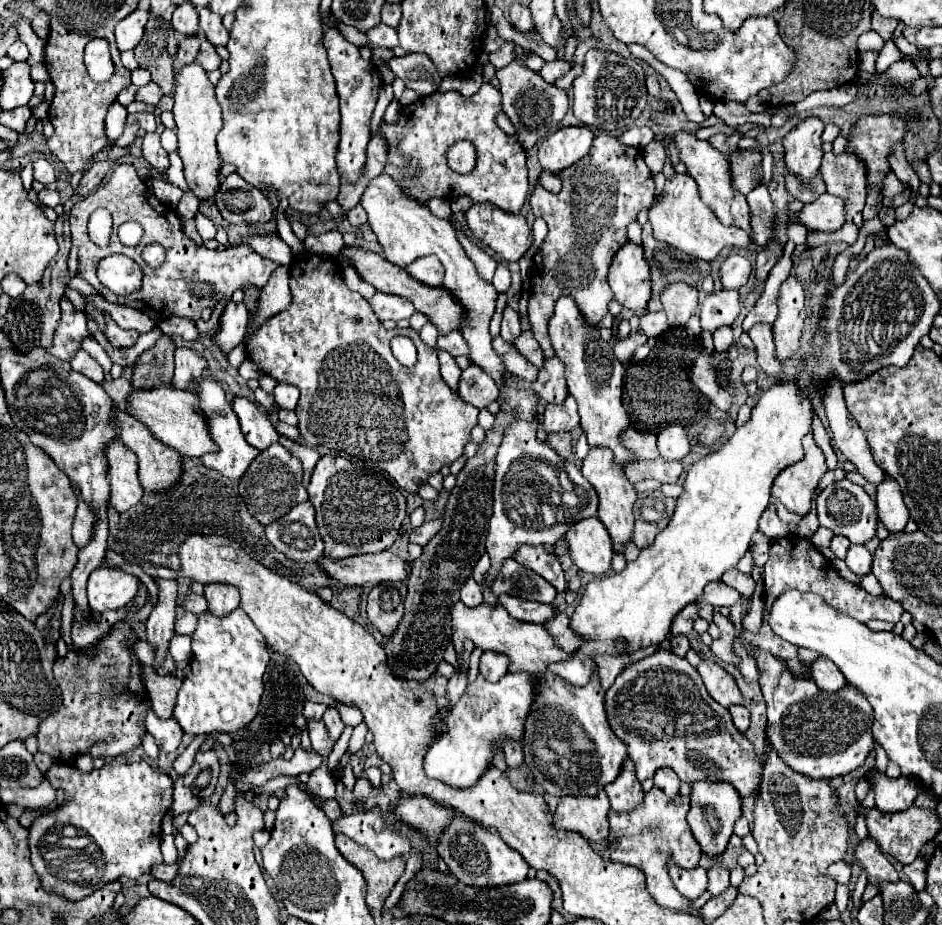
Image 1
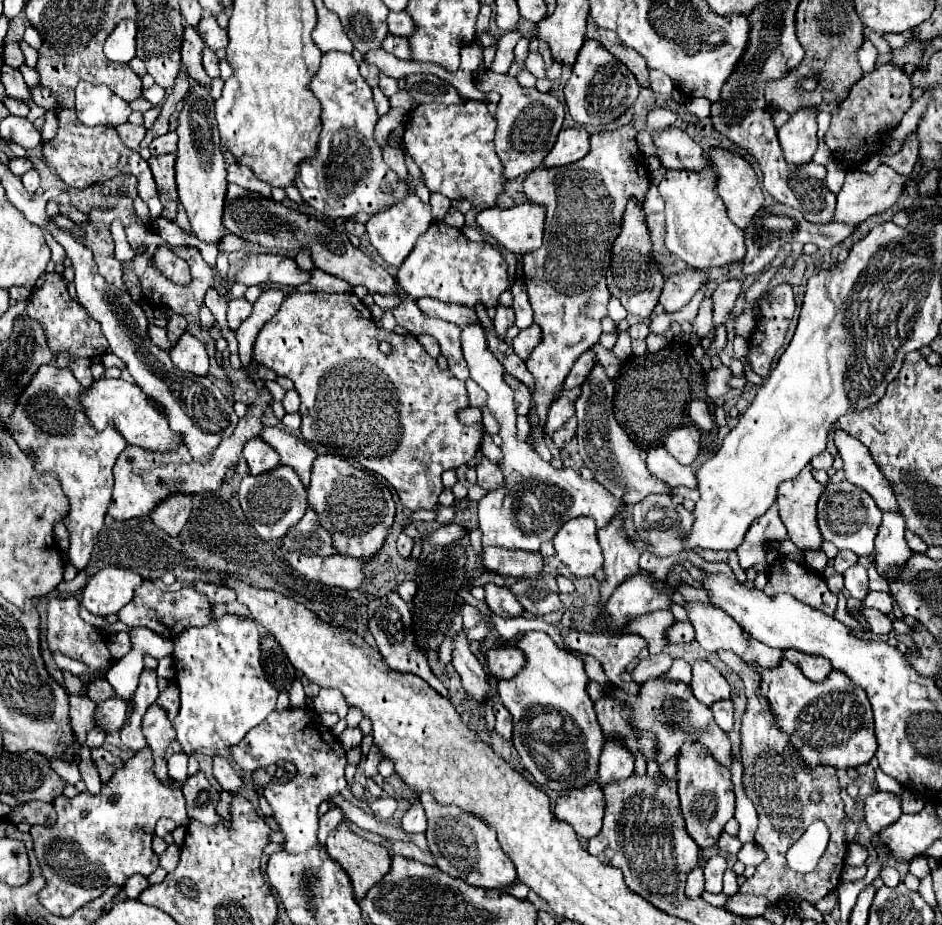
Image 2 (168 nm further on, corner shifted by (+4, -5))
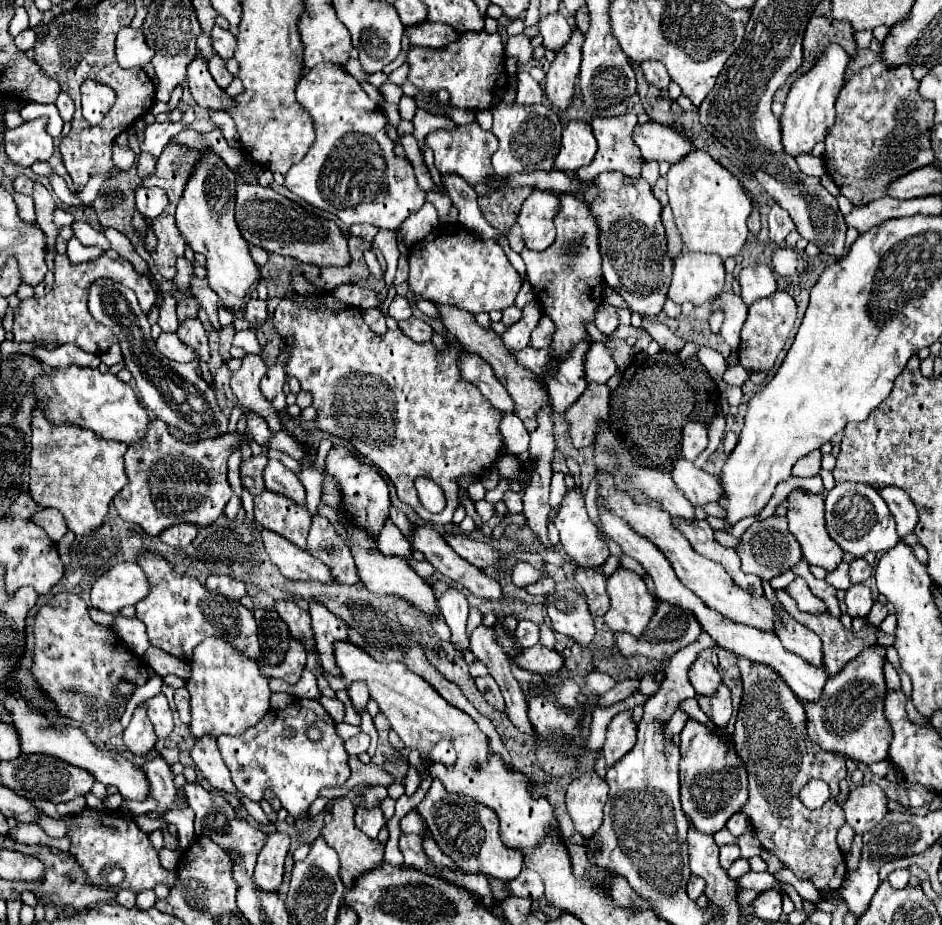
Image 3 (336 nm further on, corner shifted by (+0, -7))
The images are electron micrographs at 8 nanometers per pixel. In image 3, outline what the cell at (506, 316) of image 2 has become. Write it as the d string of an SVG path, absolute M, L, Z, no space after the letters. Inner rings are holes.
M511 305L511 307L507 307L507 309L503 309L503 323L505 323L505 327L511 327L513 323L517 323L521 319L521 309L517 309L515 305Z

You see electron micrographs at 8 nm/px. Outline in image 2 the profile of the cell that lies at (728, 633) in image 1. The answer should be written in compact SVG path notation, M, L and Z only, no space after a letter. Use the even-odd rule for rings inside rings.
M717 651L721 661L733 669L745 683L745 695L747 695L747 709L743 713L741 721L741 763L743 763L743 791L753 801L757 815L759 815L759 827L755 833L757 845L767 853L767 861L757 867L757 873L747 879L741 885L741 893L757 893L765 895L771 905L785 899L789 891L795 891L801 899L809 903L817 903L827 893L835 891L841 879L841 871L845 865L847 855L847 843L845 843L845 825L843 825L843 801L839 797L839 781L835 775L835 769L831 767L819 767L809 769L801 757L797 757L797 749L789 745L789 737L777 729L773 723L773 711L769 709L769 701L761 695L761 677L755 669L751 669L745 661L737 659L735 653L729 651ZM819 789L823 799L821 803L811 803L809 795ZM813 821L823 821L829 827L829 847L819 859L815 871L801 875L787 867L785 853L787 849L805 833L805 827Z

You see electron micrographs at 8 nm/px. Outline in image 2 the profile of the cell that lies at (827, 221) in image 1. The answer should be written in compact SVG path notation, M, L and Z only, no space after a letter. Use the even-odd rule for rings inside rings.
M879 165L875 173L863 173L859 169L847 171L845 185L837 195L837 209L835 209L833 219L857 225L857 223L865 221L867 217L893 207L897 203L897 197L903 193L903 189L909 181L913 181L913 173L911 175L899 175L889 165Z

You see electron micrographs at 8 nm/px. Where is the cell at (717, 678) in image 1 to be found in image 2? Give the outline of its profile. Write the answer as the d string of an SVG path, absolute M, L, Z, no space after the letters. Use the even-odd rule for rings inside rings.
M699 659L691 665L693 669L693 681L691 681L691 691L693 695L707 707L711 707L715 701L729 699L729 683L725 677L715 669L711 663Z

